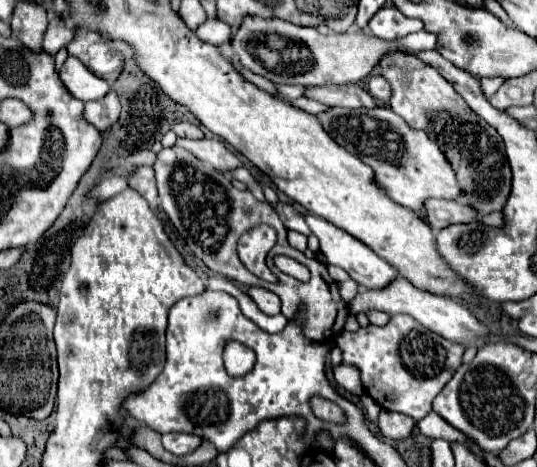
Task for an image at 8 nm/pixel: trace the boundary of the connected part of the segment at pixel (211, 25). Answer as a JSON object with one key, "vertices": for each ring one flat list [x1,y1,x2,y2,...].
{"vertices":[[207,20,205,24,201,24,197,28,197,36,201,40,205,40,205,42,209,40,215,46,229,46,231,44,229,42,231,32,233,32,233,28,229,24,225,24,225,22,221,22,221,20]]}

